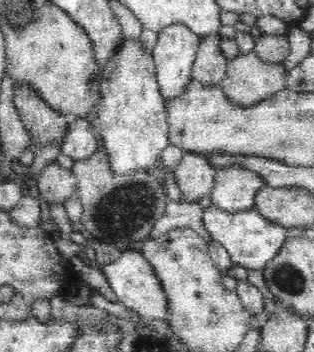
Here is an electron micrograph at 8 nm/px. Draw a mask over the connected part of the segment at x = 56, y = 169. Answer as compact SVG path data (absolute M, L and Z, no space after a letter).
M51 160L42 168L37 177L38 189L45 201L65 203L76 191L76 177L72 170L66 169L59 161Z

